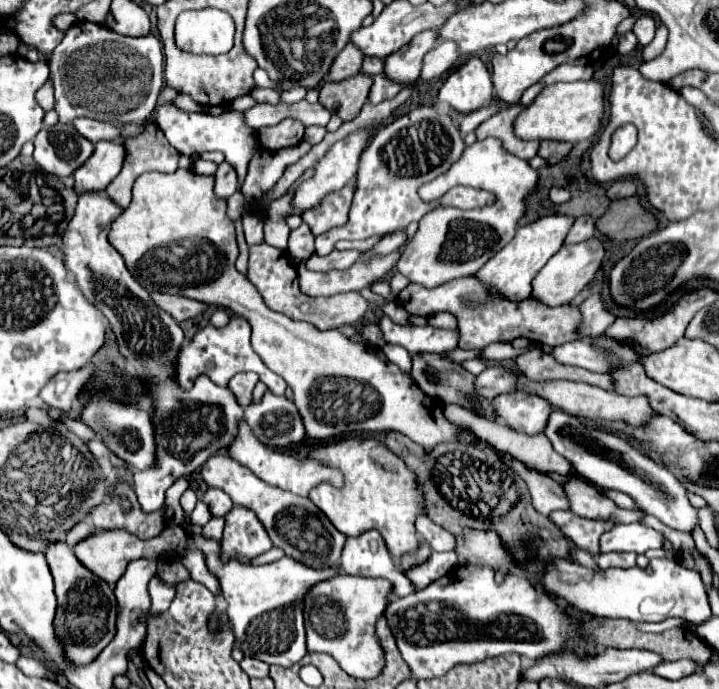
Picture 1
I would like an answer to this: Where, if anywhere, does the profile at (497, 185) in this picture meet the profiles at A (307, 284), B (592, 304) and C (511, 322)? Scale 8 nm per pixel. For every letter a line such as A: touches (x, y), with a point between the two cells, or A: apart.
A: touches (398, 260)
B: apart
C: touches (442, 283)

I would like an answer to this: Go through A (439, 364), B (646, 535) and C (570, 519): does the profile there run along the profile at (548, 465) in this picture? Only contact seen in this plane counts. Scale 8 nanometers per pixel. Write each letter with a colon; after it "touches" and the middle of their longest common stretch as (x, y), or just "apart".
A: touches (473, 412)
B: apart
C: apart

